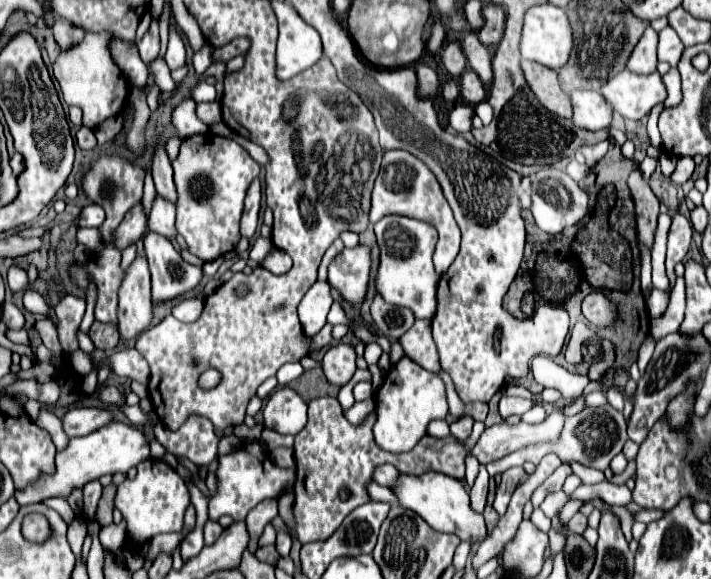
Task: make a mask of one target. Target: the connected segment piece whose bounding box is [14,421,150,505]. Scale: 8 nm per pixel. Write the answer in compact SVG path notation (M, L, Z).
M112 421L112 423L96 429L90 435L70 439L62 451L56 451L56 459L54 459L56 471L52 475L42 473L34 483L30 483L24 489L18 489L14 497L20 505L42 503L50 497L68 499L74 489L82 489L88 481L100 479L102 475L108 475L108 473L114 475L118 471L128 471L130 467L136 467L140 461L144 461L148 457L150 457L150 447L148 447L146 435L128 423Z

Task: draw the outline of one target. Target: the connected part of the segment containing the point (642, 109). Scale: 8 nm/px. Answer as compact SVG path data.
M626 69L600 87L608 105L624 119L642 119L650 109L666 99L666 89L658 73L636 75Z

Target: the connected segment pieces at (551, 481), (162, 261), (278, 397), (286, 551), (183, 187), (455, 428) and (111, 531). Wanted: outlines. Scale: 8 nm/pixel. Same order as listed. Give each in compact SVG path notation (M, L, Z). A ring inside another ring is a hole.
M560 465L558 469L534 491L534 495L532 495L534 507L538 507L538 505L544 501L546 495L550 495L550 493L554 493L554 491L560 491L564 484L564 479L566 479L570 473L572 473L572 467L570 467L570 465Z
M152 231L144 237L144 249L152 273L152 303L172 301L192 289L204 277L202 267L192 265L180 257L176 247L164 237Z
M278 387L264 407L264 427L280 435L298 435L306 427L306 401L290 387Z
M285 531L277 532L276 548L280 556L285 557L290 554L292 548L292 539Z
M212 133L204 135L192 135L182 141L180 153L172 163L174 167L174 183L176 183L176 231L184 237L188 251L196 255L198 259L214 261L216 257L236 249L236 243L240 241L240 217L244 207L244 197L250 187L250 183L258 177L260 165L248 155L246 149L242 149L236 141Z
M466 415L466 417L462 417L462 419L458 419L456 423L450 425L450 433L452 433L456 439L464 441L464 439L470 437L470 433L472 433L472 425L474 425L474 419Z
M112 513L112 523L102 527L99 532L99 540L103 545L103 548L112 553L114 557L120 555L122 551L122 543L124 543L124 521L120 525L115 525L113 523L113 513Z

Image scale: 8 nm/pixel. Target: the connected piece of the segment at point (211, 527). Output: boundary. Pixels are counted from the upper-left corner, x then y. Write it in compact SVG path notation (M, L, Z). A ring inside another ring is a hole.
M206 521L206 525L204 525L204 541L206 541L206 545L216 541L216 537L220 537L220 533L222 533L222 527L220 527L218 521Z

